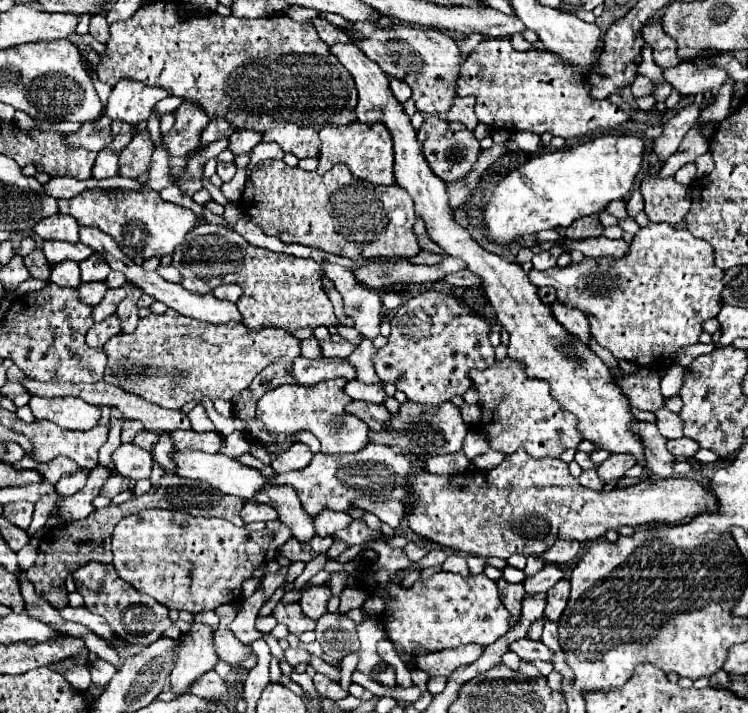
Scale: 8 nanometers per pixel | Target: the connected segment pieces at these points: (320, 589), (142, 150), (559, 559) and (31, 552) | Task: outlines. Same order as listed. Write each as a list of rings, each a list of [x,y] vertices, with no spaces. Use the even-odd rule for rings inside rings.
[[[307,585],[303,589],[303,595],[299,599],[299,605],[303,613],[311,619],[319,619],[323,613],[327,613],[327,601],[331,597],[329,585]]]
[[[149,131],[137,133],[131,143],[119,153],[119,177],[139,179],[141,175],[147,175],[151,169],[151,155],[153,155],[155,143],[149,137]]]
[[[565,541],[555,543],[551,549],[547,549],[541,555],[545,563],[567,563],[575,557],[577,557],[577,543],[565,543]]]
[[[25,545],[19,553],[17,553],[17,559],[19,559],[19,567],[23,571],[27,571],[33,563],[35,563],[35,557],[37,557],[37,549],[33,545]]]

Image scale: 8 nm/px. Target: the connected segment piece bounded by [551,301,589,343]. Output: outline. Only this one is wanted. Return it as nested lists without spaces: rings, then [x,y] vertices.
[[[561,301],[551,303],[551,311],[555,315],[555,319],[565,325],[565,329],[575,335],[577,339],[581,339],[583,343],[589,341],[589,325],[585,319],[583,311],[577,311],[577,307],[563,307]]]

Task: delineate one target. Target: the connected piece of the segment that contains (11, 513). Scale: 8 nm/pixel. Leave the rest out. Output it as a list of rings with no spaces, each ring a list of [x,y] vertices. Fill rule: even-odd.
[[[17,501],[17,503],[3,505],[3,517],[21,529],[29,527],[31,515],[33,515],[33,503],[29,501]]]

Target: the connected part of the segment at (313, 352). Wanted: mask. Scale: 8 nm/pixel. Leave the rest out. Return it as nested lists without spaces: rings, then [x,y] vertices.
[[[311,339],[311,341],[301,341],[301,355],[307,359],[319,359],[321,351],[319,351],[319,341]]]

